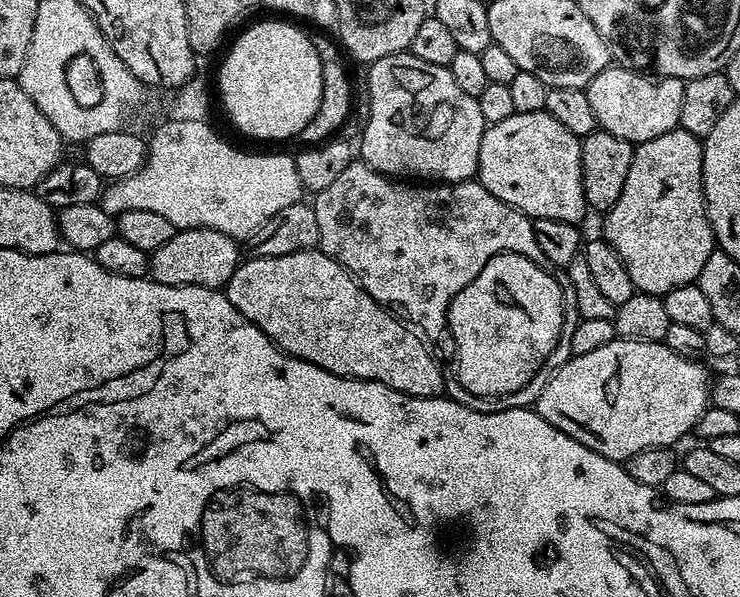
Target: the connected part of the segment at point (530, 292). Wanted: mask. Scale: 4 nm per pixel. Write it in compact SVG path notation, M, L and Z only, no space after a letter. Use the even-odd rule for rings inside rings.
M504 252L488 260L470 285L454 296L447 329L456 340L456 374L468 393L500 396L523 391L557 345L566 294L554 274L545 270L524 255Z

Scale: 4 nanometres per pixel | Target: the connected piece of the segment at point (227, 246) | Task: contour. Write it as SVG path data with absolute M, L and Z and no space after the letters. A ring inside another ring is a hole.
M182 228L174 238L160 246L150 256L150 278L160 285L202 286L223 289L234 270L241 264L241 245L232 237L209 228Z

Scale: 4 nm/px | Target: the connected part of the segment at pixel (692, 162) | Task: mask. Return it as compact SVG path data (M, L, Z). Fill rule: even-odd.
M681 127L670 130L666 134L658 134L658 138L650 138L650 142L642 142L633 147L630 171L626 174L626 186L622 186L622 194L618 196L618 202L614 202L614 206L608 209L606 215L603 217L603 220L605 220L602 236L618 254L618 258L622 258L626 270L630 270L630 278L634 282L637 292L649 292L652 296L662 298L670 290L674 290L678 286L686 286L687 284L699 281L700 275L702 274L702 266L706 266L706 258L710 258L710 254L714 251L712 227L708 221L708 211L704 205L704 183L702 182L703 153L704 145L701 137L690 134Z

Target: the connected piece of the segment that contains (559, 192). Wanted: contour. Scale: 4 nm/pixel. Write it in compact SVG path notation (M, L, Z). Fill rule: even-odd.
M547 111L516 112L502 122L485 127L484 137L478 150L478 170L476 171L478 183L486 190L490 190L494 198L506 202L511 208L518 209L532 220L554 218L558 222L579 225L584 212L589 211L582 182L580 141L581 137L575 136Z

